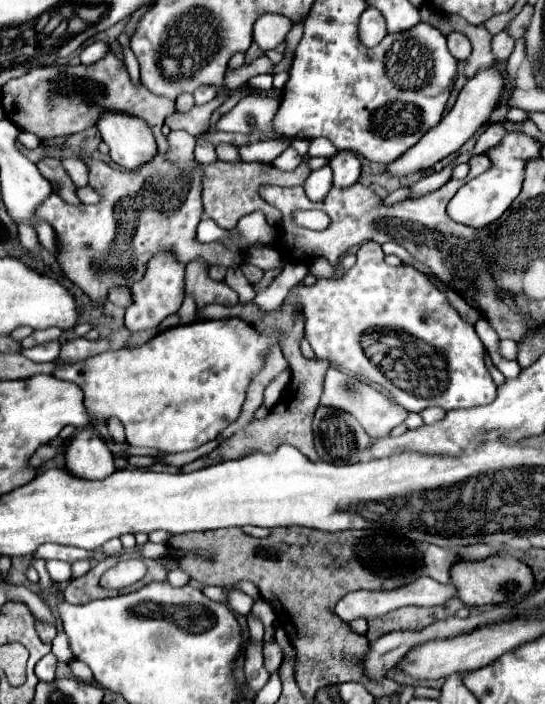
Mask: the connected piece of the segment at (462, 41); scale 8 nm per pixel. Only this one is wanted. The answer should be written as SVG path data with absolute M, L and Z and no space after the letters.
M451 32L447 36L447 44L449 44L449 52L457 60L467 60L469 58L469 54L471 54L471 42L461 32Z

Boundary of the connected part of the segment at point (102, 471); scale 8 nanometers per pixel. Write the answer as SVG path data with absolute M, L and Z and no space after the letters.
M81 430L69 440L67 470L87 480L99 480L115 472L113 454L97 430Z

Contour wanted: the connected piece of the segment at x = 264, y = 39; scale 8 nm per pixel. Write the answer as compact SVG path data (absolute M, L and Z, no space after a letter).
M263 14L253 26L253 40L263 52L277 48L285 42L287 32L291 30L291 20L279 14Z

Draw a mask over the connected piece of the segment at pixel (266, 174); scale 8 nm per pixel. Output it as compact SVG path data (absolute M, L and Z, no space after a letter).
M307 158L299 164L295 172L281 172L273 168L271 164L247 164L247 162L211 162L203 166L203 208L209 218L213 218L221 228L233 228L237 220L245 214L251 214L255 210L261 210L267 216L269 226L281 224L281 212L277 208L271 208L265 200L259 196L259 186L263 184L275 184L275 186L287 186L287 184L303 184L307 176L311 174L311 168L307 166Z

